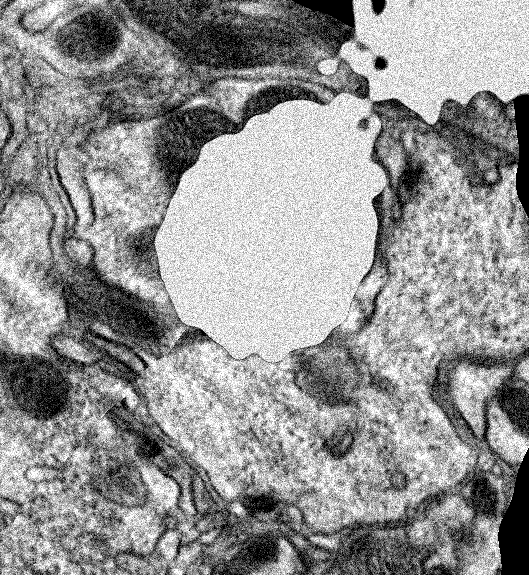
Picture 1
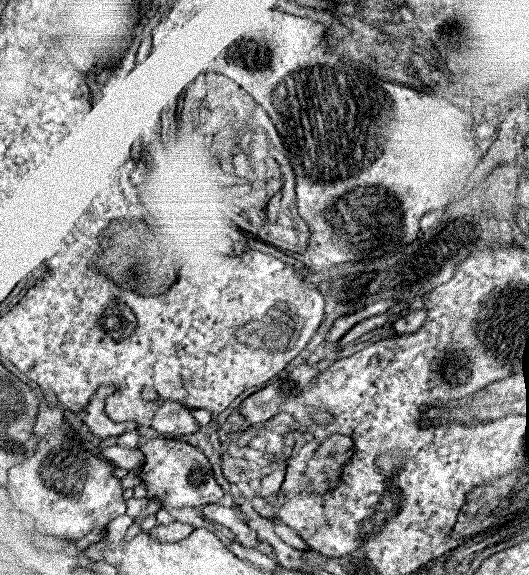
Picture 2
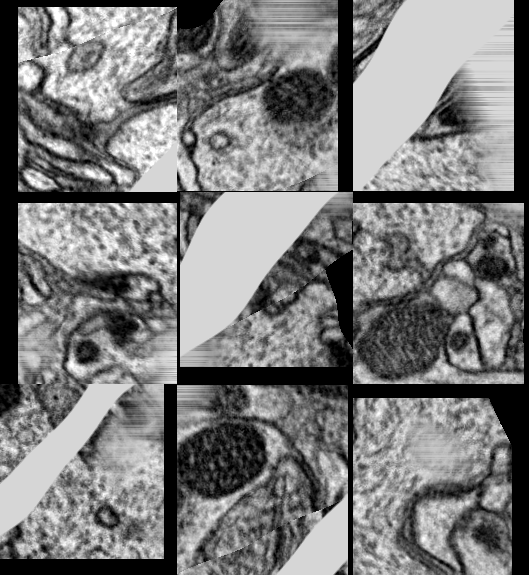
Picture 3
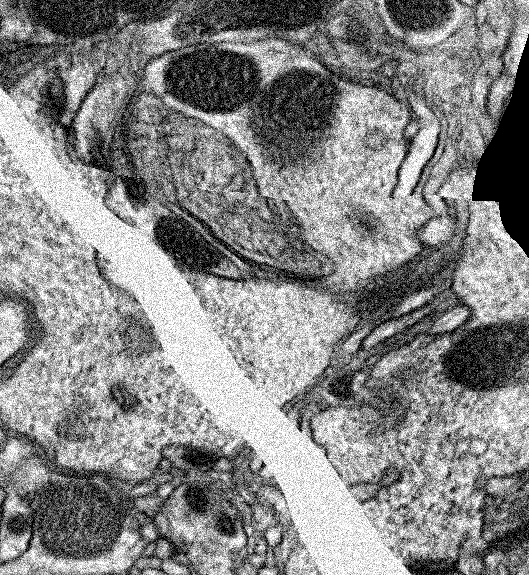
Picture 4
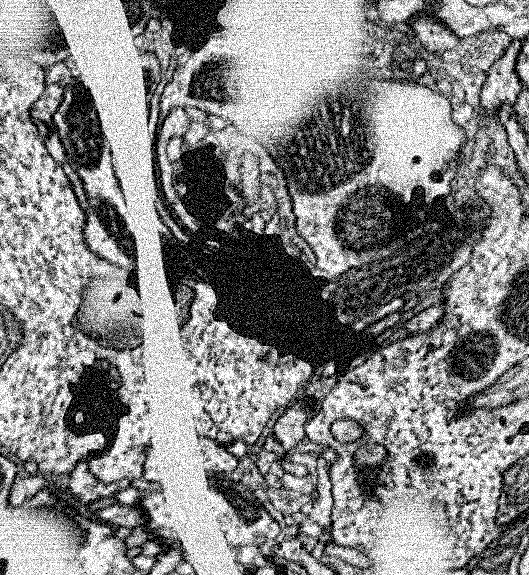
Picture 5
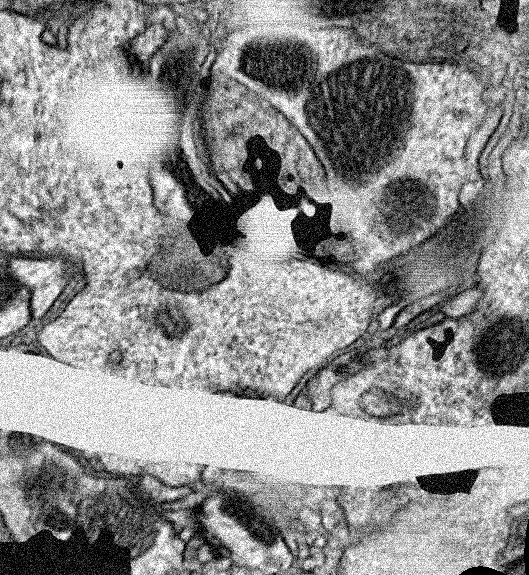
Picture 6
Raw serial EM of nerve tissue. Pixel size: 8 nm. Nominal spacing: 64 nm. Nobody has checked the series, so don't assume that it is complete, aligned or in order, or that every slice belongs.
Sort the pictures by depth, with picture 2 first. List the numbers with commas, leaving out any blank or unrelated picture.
2, 5, 6, 1, 4, 3

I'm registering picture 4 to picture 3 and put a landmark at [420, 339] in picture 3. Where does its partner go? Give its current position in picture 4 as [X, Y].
[57, 518]

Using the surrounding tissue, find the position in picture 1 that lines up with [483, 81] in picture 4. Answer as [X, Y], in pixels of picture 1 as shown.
[15, 107]

